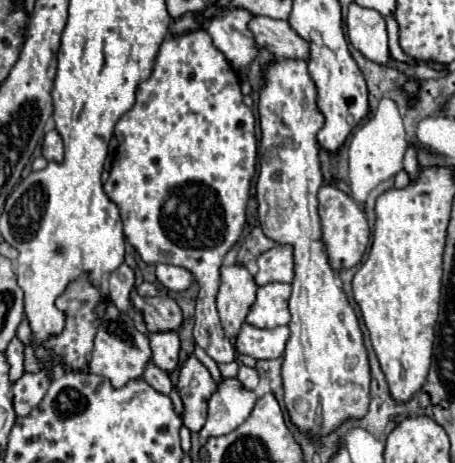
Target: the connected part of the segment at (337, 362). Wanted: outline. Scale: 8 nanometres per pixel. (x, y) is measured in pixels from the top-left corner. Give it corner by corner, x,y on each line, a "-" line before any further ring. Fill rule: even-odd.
278,60
274,64
270,64
266,68
266,84
260,92
260,102
258,102
258,110
260,110
260,128
262,128
262,142
260,142
260,176
258,176
258,184
256,184
256,198
258,198
258,218
260,218
260,226
264,230
264,234
268,238
272,238
278,244
292,244
294,246
294,282
292,282
292,296
290,296
290,314
292,314
292,322
290,322
290,340
286,344
286,352
284,352
284,362
282,362
282,382
284,382
284,404
288,410
288,416
292,420
292,424
296,428
300,428
302,432
308,434
308,438
312,440
312,444
320,444
320,438
338,430
346,420
352,418
364,418
368,412
368,386
370,386
370,366
368,366
368,356
366,356
366,348
364,348
364,340
362,340
362,330
358,326
356,314
350,308
346,294
342,290
342,280
338,278
338,274
332,270
326,254
324,254
324,244
320,240
320,216
318,216
318,190
322,186
322,172
320,172
320,162
318,162
318,142
316,142
316,134
324,124
324,116
320,114
320,110
316,108
316,86
308,74
308,66
304,60

